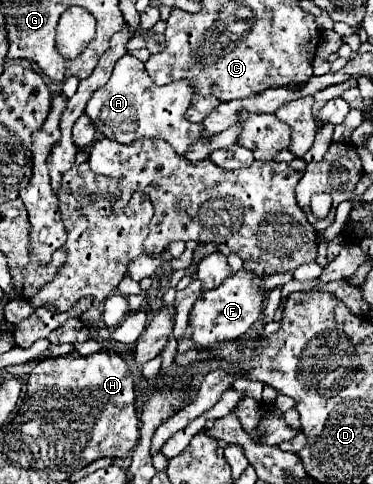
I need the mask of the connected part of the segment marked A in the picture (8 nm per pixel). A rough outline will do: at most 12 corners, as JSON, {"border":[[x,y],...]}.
{"border":[[124,55],[86,115],[104,137],[168,141],[178,155],[202,139],[184,117],[194,89],[158,87]]}

